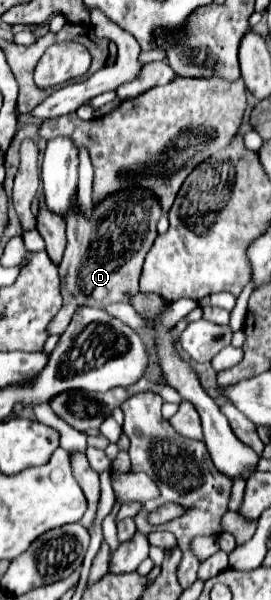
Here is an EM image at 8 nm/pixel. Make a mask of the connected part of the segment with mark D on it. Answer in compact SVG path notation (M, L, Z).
M128 188L128 190L120 190L120 192L106 196L102 202L98 202L94 206L90 218L86 218L80 210L78 192L74 194L74 202L70 202L70 214L68 214L68 246L66 246L64 260L60 264L64 306L48 324L48 334L62 336L64 330L68 328L74 312L80 306L94 306L94 308L104 310L106 306L110 306L114 302L130 302L130 298L140 292L138 290L140 270L142 270L142 264L144 264L148 250L154 244L156 224L158 224L160 216L162 216L162 206L160 206L156 194L152 190L146 190L146 188Z

